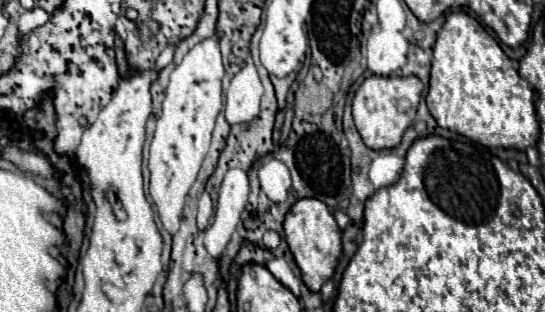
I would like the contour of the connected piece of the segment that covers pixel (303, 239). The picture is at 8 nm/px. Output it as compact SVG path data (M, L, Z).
M303 197L293 203L293 207L287 211L285 221L285 239L287 245L297 261L297 267L301 269L301 279L311 291L319 291L321 285L331 279L337 259L341 257L341 229L329 211L329 207L315 199L315 197Z

